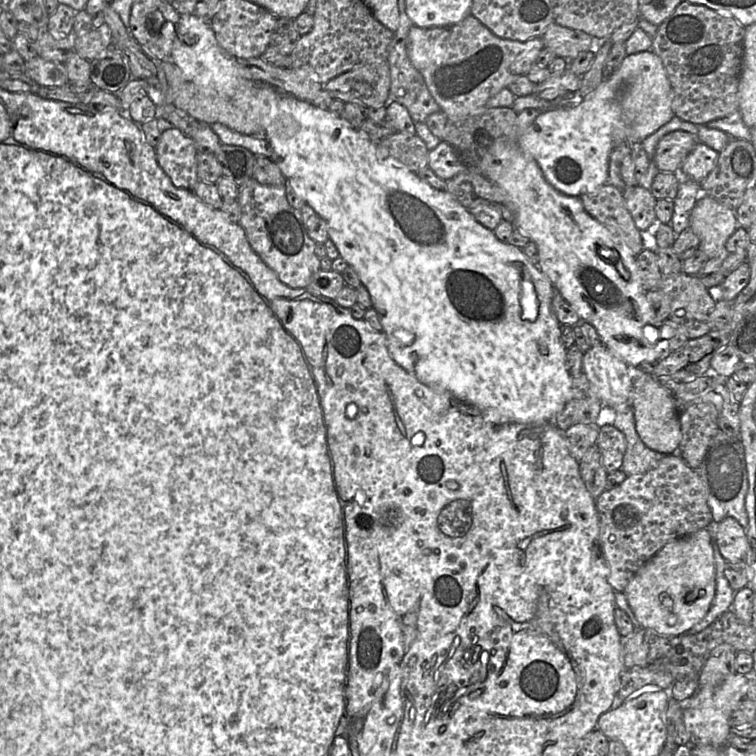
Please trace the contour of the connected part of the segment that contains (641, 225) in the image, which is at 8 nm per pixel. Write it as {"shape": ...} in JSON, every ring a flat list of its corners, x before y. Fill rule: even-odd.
{"shape":[[639,185,623,190,623,197,635,226,639,230,646,231,656,219,655,204,657,199,649,190,646,190]]}

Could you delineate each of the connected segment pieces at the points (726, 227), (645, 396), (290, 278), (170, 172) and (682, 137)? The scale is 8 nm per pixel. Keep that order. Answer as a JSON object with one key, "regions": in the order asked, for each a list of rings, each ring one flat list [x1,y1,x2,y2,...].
{"regions":[[[704,196,691,211,689,227,700,240,699,250,711,259,726,254,725,244,739,226,733,210]],[[636,368,631,405,636,431,643,443,650,449,665,455,677,453,682,440,682,432,674,394,664,388,654,375]],[[252,179,239,187,237,201,241,207,241,218,238,225,254,252,283,284,291,288,307,288,312,277,320,270,320,260,315,253,316,242,308,235,300,210,294,209,287,201,285,186,263,185]],[[175,127,163,130,160,141,155,147,159,166,177,188,192,190,199,181,197,174,197,155,199,153,194,140]],[[673,131,664,135,657,144,655,164,659,172,680,170,687,155,698,142,697,136,685,131]]]}

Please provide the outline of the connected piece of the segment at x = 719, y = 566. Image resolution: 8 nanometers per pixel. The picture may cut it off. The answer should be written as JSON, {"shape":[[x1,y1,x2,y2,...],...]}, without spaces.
{"shape":[[712,520,712,522,706,528,711,534,713,555,715,561,715,597,705,617,686,632,692,632,697,629,699,629,699,632,701,632,702,630,706,629,710,624,712,624,724,612,732,610,732,602,734,599,735,592,730,587,727,578,724,575,724,569,727,562,721,555,719,547,715,540,715,524,716,522]]}

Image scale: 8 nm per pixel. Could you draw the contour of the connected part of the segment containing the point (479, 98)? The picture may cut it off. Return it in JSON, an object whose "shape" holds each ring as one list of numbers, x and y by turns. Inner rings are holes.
{"shape":[[468,15,457,24,445,27,412,26,407,38,408,56,450,120,460,120,486,108,488,100,521,75,527,75,540,51,542,38,524,42,494,35,477,18]]}

